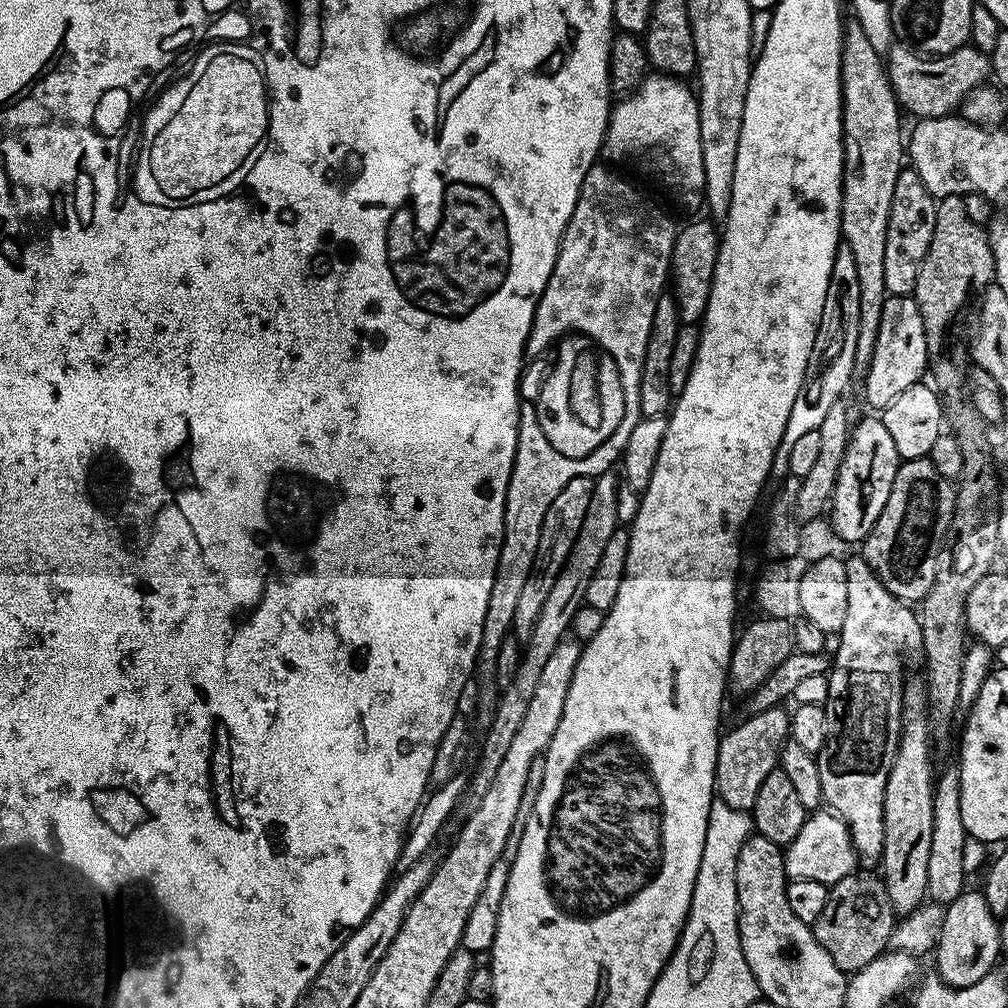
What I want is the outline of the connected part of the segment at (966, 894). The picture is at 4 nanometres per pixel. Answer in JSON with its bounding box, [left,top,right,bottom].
[934,890,1002,988]

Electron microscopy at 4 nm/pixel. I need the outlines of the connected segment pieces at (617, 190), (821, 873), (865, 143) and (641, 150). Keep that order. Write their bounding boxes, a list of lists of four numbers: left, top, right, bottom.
[[481,167,678,666],[784,810,858,886],[840,22,906,382],[603,74,704,204]]

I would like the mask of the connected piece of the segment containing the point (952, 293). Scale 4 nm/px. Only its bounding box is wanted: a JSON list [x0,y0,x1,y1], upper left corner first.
[914,196,996,358]

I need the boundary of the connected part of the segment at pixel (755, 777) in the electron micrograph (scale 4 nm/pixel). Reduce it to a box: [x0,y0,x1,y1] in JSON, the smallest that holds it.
[714,707,790,813]

